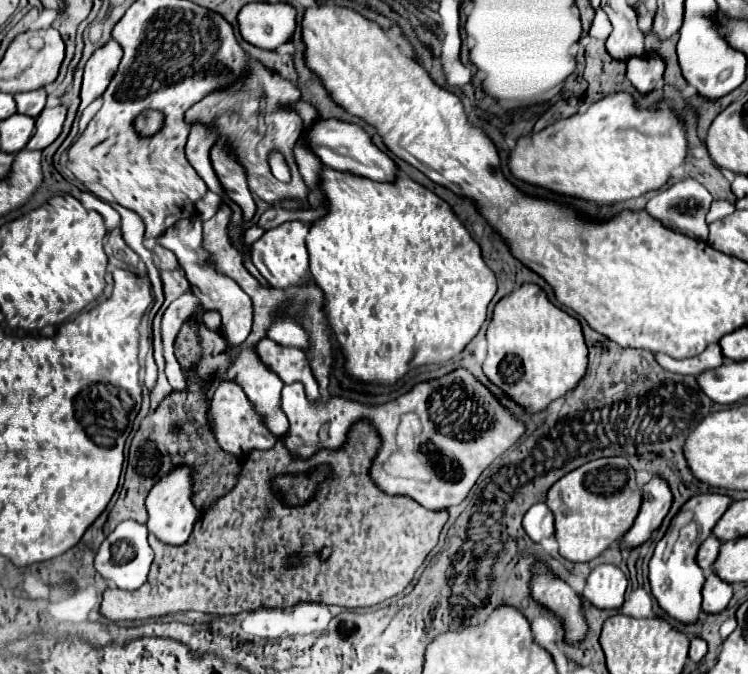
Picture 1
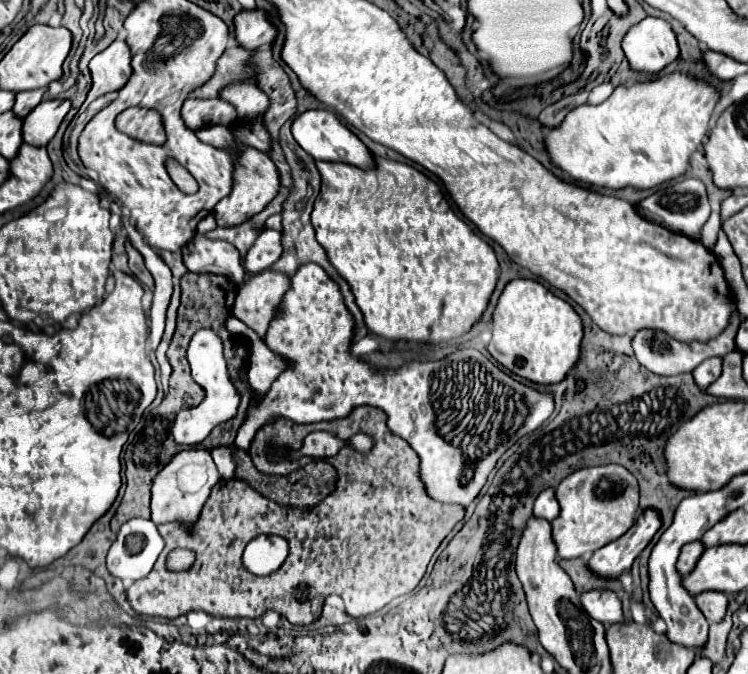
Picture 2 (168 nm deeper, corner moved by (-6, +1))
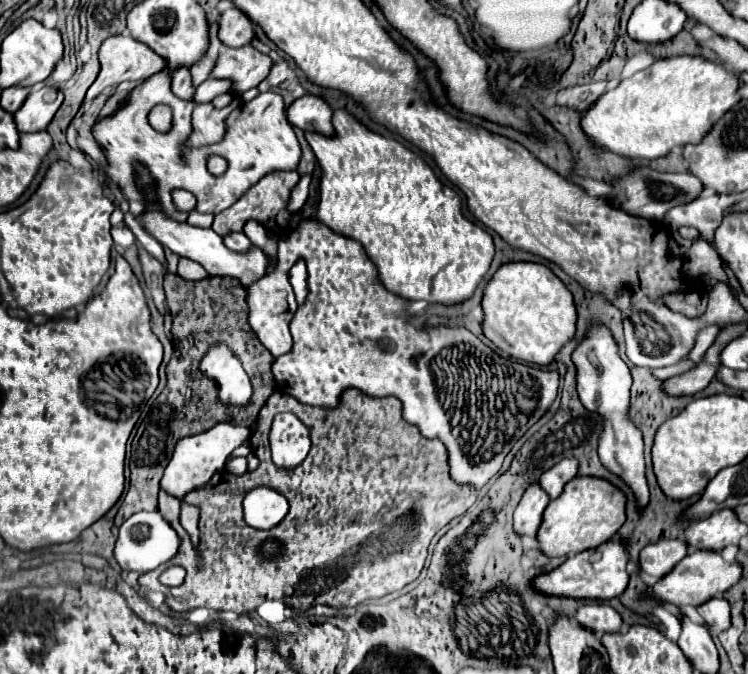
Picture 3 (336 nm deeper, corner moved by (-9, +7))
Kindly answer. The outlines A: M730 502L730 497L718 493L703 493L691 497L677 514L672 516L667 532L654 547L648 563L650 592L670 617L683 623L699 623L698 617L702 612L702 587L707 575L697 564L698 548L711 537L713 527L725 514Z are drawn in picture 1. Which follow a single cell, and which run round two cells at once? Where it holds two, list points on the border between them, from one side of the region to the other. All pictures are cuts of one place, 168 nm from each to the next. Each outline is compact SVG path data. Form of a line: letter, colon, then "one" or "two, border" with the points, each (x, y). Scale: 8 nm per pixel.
A: one

